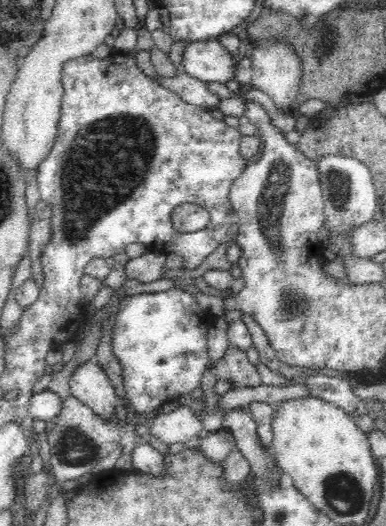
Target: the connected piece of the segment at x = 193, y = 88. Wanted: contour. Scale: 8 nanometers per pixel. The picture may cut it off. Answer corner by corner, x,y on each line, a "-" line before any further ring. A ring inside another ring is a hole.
186,72
168,78
156,74
154,80
158,81
162,87
178,94
188,104
204,106
205,109
215,109
217,108
217,102
220,100
208,91
208,83
188,76

